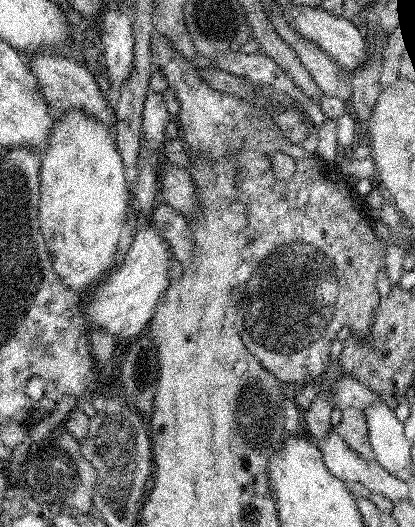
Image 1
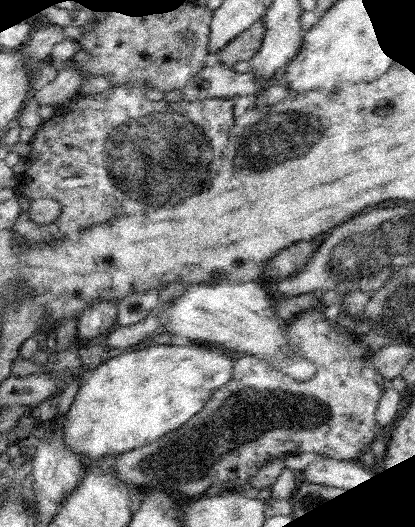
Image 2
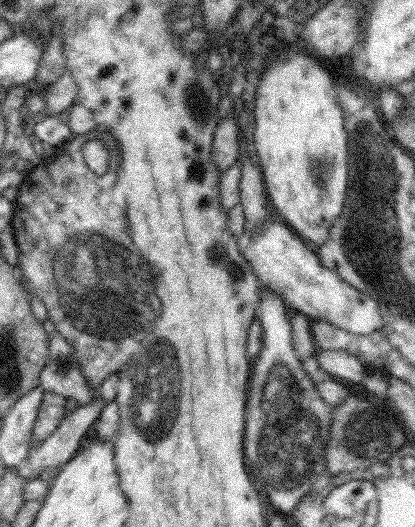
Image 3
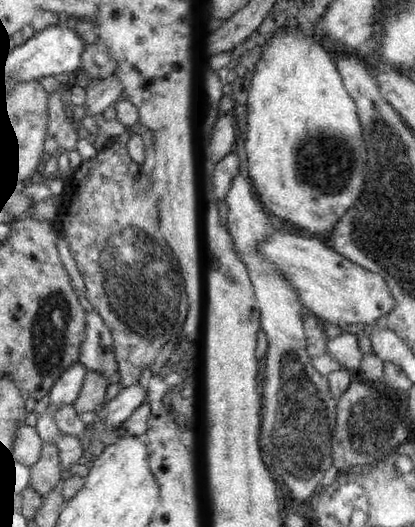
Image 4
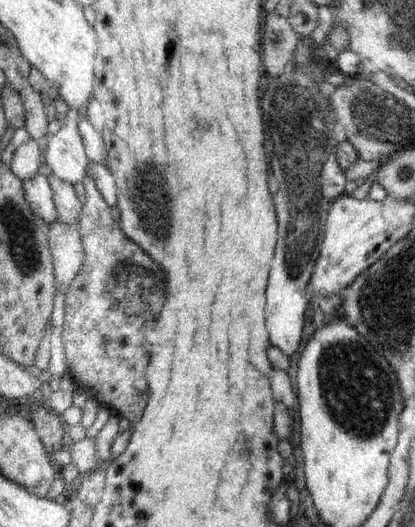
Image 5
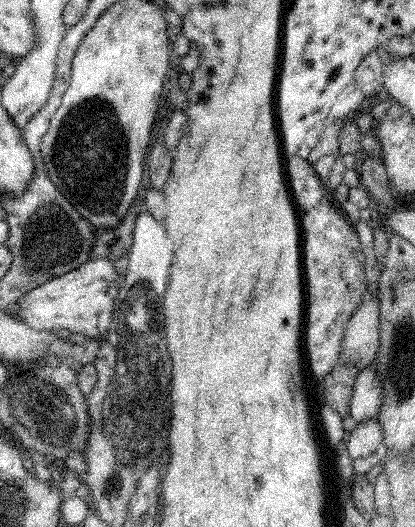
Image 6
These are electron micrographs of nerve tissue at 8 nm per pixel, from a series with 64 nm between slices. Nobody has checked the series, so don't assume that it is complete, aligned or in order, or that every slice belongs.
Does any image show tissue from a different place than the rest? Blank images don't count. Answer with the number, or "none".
none

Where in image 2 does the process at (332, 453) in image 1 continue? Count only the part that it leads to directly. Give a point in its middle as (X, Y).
(278, 47)

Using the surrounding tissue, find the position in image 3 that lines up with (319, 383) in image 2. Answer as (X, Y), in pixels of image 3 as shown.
(384, 329)

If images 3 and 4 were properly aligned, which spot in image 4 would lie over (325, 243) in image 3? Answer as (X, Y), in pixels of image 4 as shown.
(332, 234)

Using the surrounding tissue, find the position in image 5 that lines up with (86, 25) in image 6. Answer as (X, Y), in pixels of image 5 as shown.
(380, 515)

